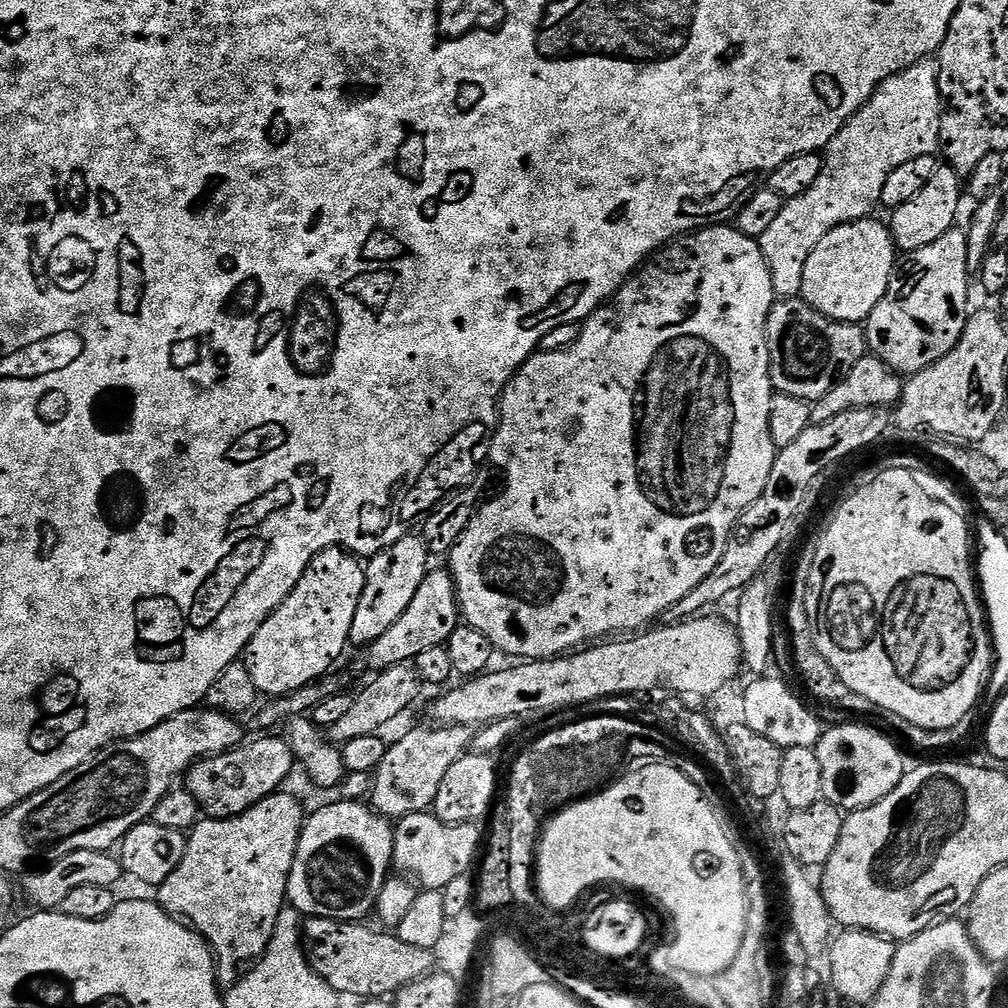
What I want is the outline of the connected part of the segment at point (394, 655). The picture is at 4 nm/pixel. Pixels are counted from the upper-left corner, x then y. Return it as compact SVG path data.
M429 570L422 586L418 586L418 594L414 594L410 606L406 606L406 614L402 614L402 618L398 618L398 622L394 622L394 626L390 626L390 630L382 634L382 638L363 649L364 664L372 668L373 673L378 673L385 672L395 664L414 662L418 654L430 650L430 646L447 645L450 634L454 634L454 630L459 628L461 623L460 599L456 596L456 581L451 571Z

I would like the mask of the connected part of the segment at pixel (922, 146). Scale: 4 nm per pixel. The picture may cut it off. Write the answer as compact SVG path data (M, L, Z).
M935 59L920 60L914 66L886 78L876 87L876 92L858 111L838 130L838 134L823 149L824 169L818 176L818 182L806 190L806 194L795 196L785 203L782 214L766 229L766 234L759 238L760 249L768 263L772 285L777 297L796 298L802 290L802 274L806 270L806 258L814 254L814 246L843 224L852 224L856 220L871 217L878 208L882 198L882 186L886 186L886 178L902 166L902 162L910 162L910 158L936 156L940 152L940 65Z

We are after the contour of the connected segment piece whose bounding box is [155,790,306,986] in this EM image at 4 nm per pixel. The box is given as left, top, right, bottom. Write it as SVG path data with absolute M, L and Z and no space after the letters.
M281 790L273 792L240 816L201 819L188 836L182 862L178 862L174 874L155 889L155 899L168 915L183 918L207 940L218 961L221 985L235 984L242 969L259 960L272 941L278 914L286 906L288 875L292 872L305 819L305 805Z

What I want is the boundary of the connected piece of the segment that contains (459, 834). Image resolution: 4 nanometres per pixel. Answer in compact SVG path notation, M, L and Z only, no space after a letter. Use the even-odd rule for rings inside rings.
M431 811L399 817L394 828L396 841L392 851L395 871L410 874L421 889L443 890L447 884L454 882L454 878L458 878L458 874L469 874L473 871L482 852L480 827L479 823L447 824Z

